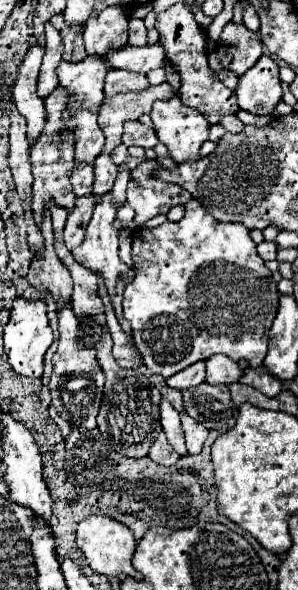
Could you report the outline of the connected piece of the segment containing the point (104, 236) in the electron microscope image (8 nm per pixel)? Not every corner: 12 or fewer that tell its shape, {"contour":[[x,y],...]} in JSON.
{"contour":[[112,193],[102,195],[74,247],[76,263],[104,279],[108,297],[126,335],[124,287],[132,267],[118,257],[118,231],[112,225]]}

